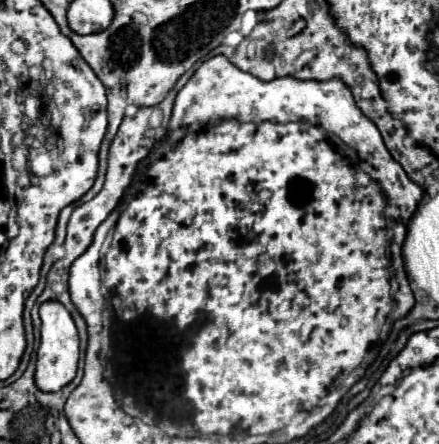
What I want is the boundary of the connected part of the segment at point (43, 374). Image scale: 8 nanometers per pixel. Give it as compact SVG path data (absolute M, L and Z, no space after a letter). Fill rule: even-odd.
M46 301L40 305L40 347L36 353L36 373L34 381L40 391L60 391L68 385L78 369L78 331L76 325L66 311L66 307L58 301Z

